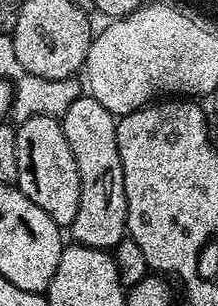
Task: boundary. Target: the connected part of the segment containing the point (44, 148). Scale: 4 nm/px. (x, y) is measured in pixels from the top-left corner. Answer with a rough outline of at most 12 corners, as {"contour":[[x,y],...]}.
{"contour":[[55,117],[16,126],[17,188],[72,226],[81,180]]}

